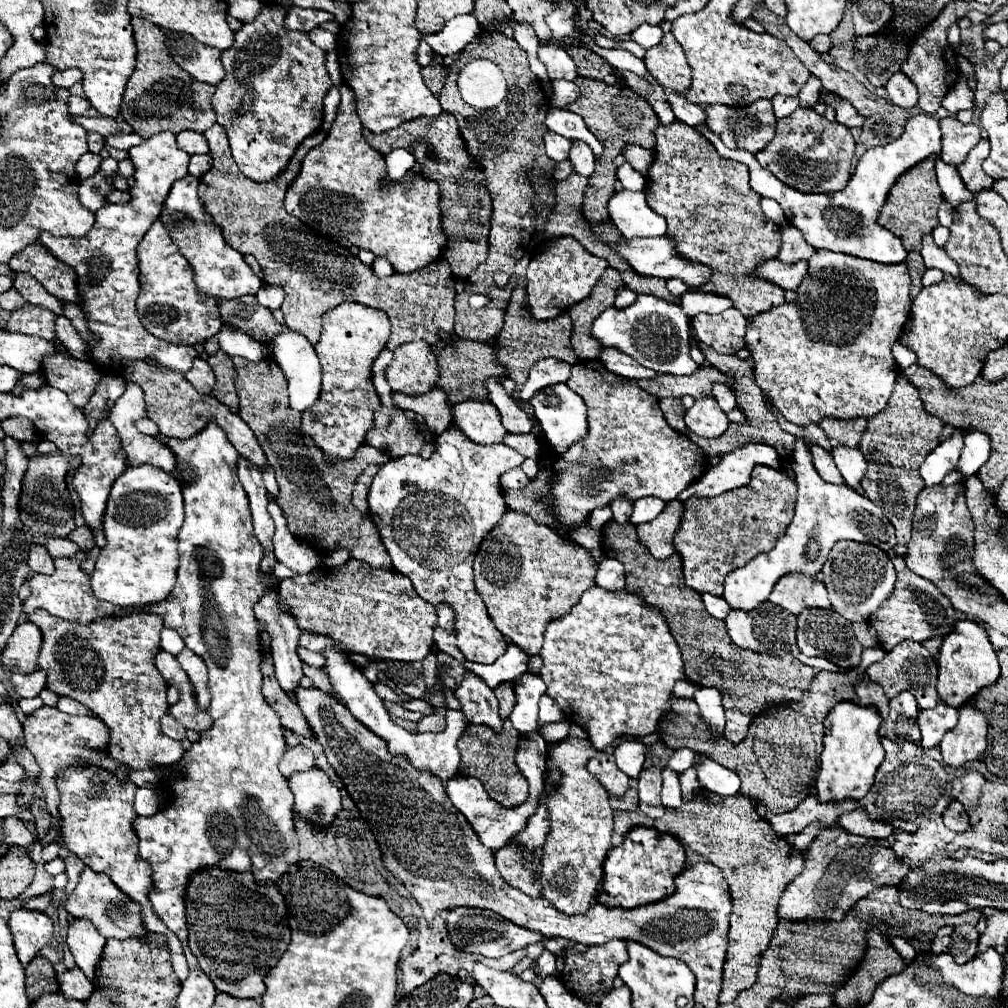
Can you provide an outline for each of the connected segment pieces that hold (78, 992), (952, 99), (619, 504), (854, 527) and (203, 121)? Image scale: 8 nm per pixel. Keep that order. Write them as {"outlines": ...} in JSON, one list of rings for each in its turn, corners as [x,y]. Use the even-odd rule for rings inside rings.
{"outlines":[[[[66,969],[62,975],[56,975],[56,981],[60,985],[60,993],[66,999],[78,999],[78,1001],[86,1001],[90,997],[90,993],[94,991],[92,981],[78,969]]],[[[960,75],[960,79],[956,81],[954,87],[942,99],[941,105],[945,109],[955,109],[957,111],[972,109],[974,93],[968,89],[964,75]]],[[[618,497],[616,501],[612,501],[610,509],[612,509],[612,513],[614,513],[614,521],[616,521],[616,523],[620,523],[620,525],[626,525],[626,523],[630,523],[632,505],[630,505],[630,501],[628,501],[628,499],[624,499],[624,497]]],[[[796,439],[794,453],[792,453],[792,471],[796,475],[798,485],[798,501],[796,501],[796,515],[792,523],[786,529],[786,535],[776,539],[776,545],[768,553],[760,553],[752,561],[748,561],[744,567],[734,569],[724,581],[724,599],[732,609],[752,611],[756,605],[768,599],[774,581],[778,581],[788,571],[802,571],[808,575],[816,575],[832,545],[838,539],[852,539],[862,543],[872,543],[880,547],[882,551],[890,553],[896,545],[894,527],[886,521],[886,515],[882,509],[872,503],[868,497],[856,493],[854,489],[842,485],[826,483],[818,477],[808,447],[802,439]]],[[[132,17],[132,29],[138,55],[136,67],[126,83],[126,91],[122,97],[122,119],[142,139],[148,139],[160,131],[204,133],[206,129],[210,129],[216,123],[216,113],[210,105],[210,97],[216,87],[196,81],[194,77],[190,77],[190,73],[186,73],[180,65],[174,63],[164,45],[164,31],[160,27],[142,17]],[[192,107],[198,107],[200,111],[194,111]]]]}

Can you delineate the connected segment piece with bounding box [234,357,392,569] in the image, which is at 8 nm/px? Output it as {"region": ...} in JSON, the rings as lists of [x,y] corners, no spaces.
{"region":[[[234,357],[234,365],[238,371],[236,387],[240,395],[240,417],[258,437],[268,463],[276,473],[276,481],[280,485],[280,497],[276,503],[282,507],[284,517],[288,519],[290,533],[306,541],[314,551],[328,553],[334,549],[348,549],[354,559],[360,559],[370,567],[392,569],[390,555],[386,553],[386,547],[378,529],[370,521],[370,515],[360,513],[352,505],[352,489],[356,477],[372,463],[384,465],[390,461],[390,455],[382,453],[382,449],[362,445],[354,459],[326,465],[322,451],[310,437],[306,437],[306,433],[302,433],[300,413],[290,409],[286,377],[278,363],[270,357],[258,363]]]}

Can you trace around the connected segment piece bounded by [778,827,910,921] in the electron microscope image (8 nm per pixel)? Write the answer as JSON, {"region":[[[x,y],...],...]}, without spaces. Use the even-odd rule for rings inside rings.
{"region":[[[840,827],[824,829],[818,833],[818,837],[810,843],[806,851],[806,863],[802,873],[784,889],[780,901],[778,901],[778,921],[842,921],[842,915],[850,911],[862,897],[866,897],[870,891],[884,887],[884,885],[900,885],[902,877],[910,871],[908,865],[902,865],[896,861],[892,849],[886,849],[878,845],[876,841],[868,841],[856,835],[846,833]]]}

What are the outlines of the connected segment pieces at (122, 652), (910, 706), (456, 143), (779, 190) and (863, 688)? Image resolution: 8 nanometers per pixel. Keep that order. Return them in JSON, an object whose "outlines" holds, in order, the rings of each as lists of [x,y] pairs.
{"outlines":[[[[38,609],[26,619],[42,631],[38,665],[48,673],[48,689],[84,703],[108,725],[108,749],[116,761],[144,771],[182,759],[182,743],[164,737],[160,731],[160,719],[168,715],[170,707],[166,703],[168,685],[154,665],[154,657],[160,651],[162,617],[156,613],[132,613],[80,625]]],[[[902,691],[898,697],[894,697],[890,701],[890,721],[898,719],[898,717],[908,717],[908,719],[918,717],[918,705],[916,705],[914,697],[906,691]]],[[[442,113],[438,117],[418,117],[380,135],[364,129],[364,139],[382,155],[398,147],[408,149],[416,157],[422,177],[438,183],[442,231],[446,233],[446,249],[442,251],[442,259],[448,261],[454,277],[466,279],[488,257],[492,201],[486,189],[484,173],[480,165],[470,157],[456,119],[450,113]]],[[[927,114],[914,115],[906,121],[904,133],[882,147],[874,147],[870,151],[866,151],[862,155],[862,159],[856,165],[854,175],[850,177],[848,185],[842,191],[830,193],[830,195],[816,195],[816,193],[800,193],[788,185],[784,185],[782,181],[778,181],[768,169],[764,169],[754,155],[750,155],[750,151],[742,151],[742,149],[728,149],[722,139],[712,133],[706,125],[696,127],[698,133],[702,133],[720,153],[720,157],[724,159],[734,159],[740,163],[746,163],[750,169],[750,187],[762,195],[762,197],[770,197],[774,201],[778,201],[778,205],[784,209],[786,219],[798,227],[804,235],[804,239],[816,247],[816,249],[828,249],[828,251],[838,251],[838,253],[846,253],[852,257],[860,257],[860,259],[870,259],[876,263],[904,263],[906,261],[906,249],[902,245],[902,241],[892,235],[890,231],[886,231],[884,227],[880,227],[876,223],[878,219],[878,211],[882,209],[888,189],[894,185],[894,181],[908,171],[910,167],[914,167],[920,161],[930,157],[930,155],[940,155],[941,150],[941,130],[939,121]]],[[[862,681],[856,685],[856,695],[858,695],[858,705],[874,705],[880,713],[882,719],[886,719],[888,713],[888,697],[884,695],[882,687],[872,683],[872,681]]]]}

